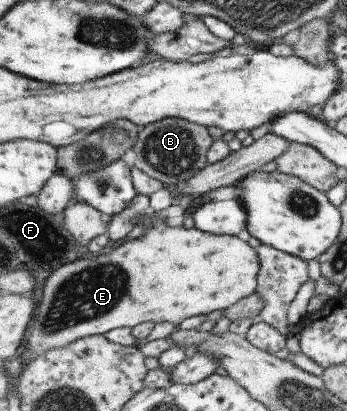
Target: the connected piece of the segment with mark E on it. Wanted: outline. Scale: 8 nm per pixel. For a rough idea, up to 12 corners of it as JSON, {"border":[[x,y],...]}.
{"border":[[152,228],[58,267],[26,350],[229,309],[245,236]]}

